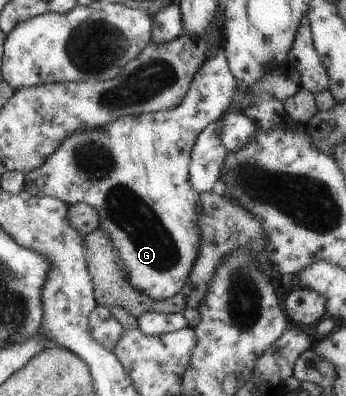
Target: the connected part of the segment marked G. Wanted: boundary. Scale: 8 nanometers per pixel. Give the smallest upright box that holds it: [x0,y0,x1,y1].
[24,48,238,300]

